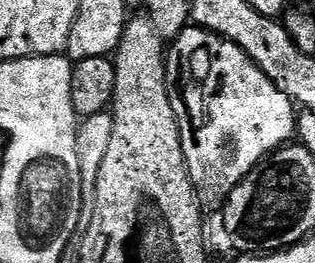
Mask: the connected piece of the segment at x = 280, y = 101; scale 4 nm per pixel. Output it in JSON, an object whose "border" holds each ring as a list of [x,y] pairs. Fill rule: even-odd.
{"border":[[[189,25],[170,44],[167,61],[167,92],[177,117],[181,149],[187,162],[200,208],[222,208],[227,194],[243,180],[258,163],[279,150],[296,134],[297,107],[291,98],[240,49],[223,36],[203,27]]]}

